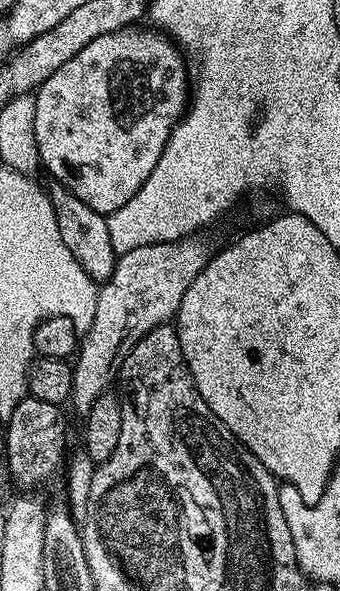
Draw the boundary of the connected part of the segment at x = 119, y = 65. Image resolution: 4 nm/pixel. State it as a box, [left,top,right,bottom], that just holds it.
[34,24,191,216]

